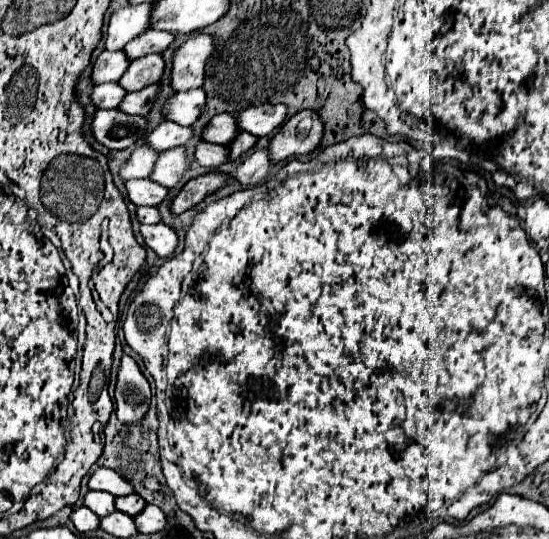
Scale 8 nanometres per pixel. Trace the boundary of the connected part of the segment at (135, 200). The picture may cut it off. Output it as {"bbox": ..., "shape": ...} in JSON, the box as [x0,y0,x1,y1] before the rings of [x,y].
{"bbox":[126,178,168,206],"shape":[[[148,178],[128,180],[126,192],[128,192],[128,200],[134,206],[158,206],[168,194],[168,190],[164,190],[164,186],[152,184],[152,180],[148,180]]]}

